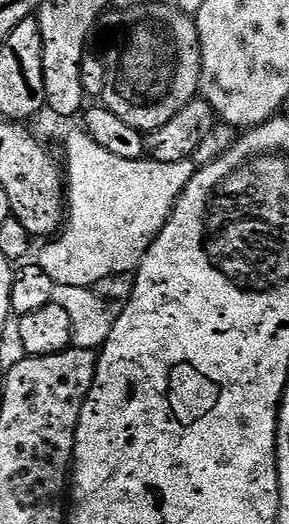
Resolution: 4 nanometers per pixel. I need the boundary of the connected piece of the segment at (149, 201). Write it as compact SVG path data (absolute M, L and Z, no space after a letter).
M78 125L73 126L72 130L67 133L62 143L62 148L64 148L66 155L66 161L64 160L64 171L66 174L66 222L64 231L67 231L71 241L65 243L64 249L60 245L52 245L49 249L42 250L40 257L38 256L38 264L42 270L47 270L49 276L58 284L69 284L70 287L74 287L75 289L92 289L96 287L99 281L104 281L107 277L120 277L123 273L131 274L133 270L135 270L136 266L140 263L141 257L144 256L146 242L159 230L160 226L164 224L177 196L186 187L188 180L196 174L198 165L197 162L192 162L192 159L185 159L183 161L162 161L155 157L143 157L141 159L117 157L117 155L108 152L100 143L90 137L85 128Z

